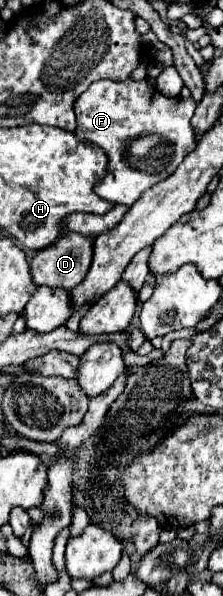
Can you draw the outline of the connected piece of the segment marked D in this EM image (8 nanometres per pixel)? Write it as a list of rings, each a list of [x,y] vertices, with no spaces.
[[[68,234],[60,238],[48,250],[40,250],[32,262],[32,278],[38,286],[56,286],[64,290],[72,290],[78,286],[92,260],[92,238],[80,234]]]

